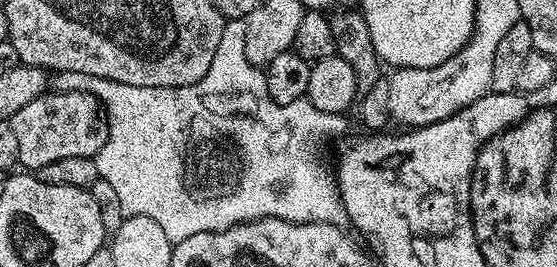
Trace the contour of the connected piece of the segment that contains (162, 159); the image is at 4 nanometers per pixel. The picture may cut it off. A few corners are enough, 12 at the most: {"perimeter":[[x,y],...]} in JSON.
{"perimeter":[[227,20],[184,87],[58,73],[101,101],[123,218],[172,243],[279,217],[341,226],[302,153],[335,114],[277,105]]}

